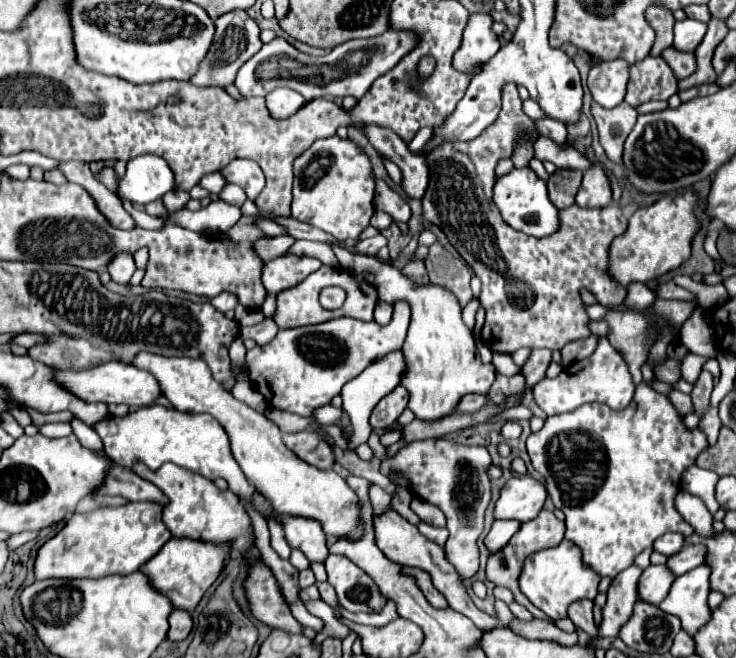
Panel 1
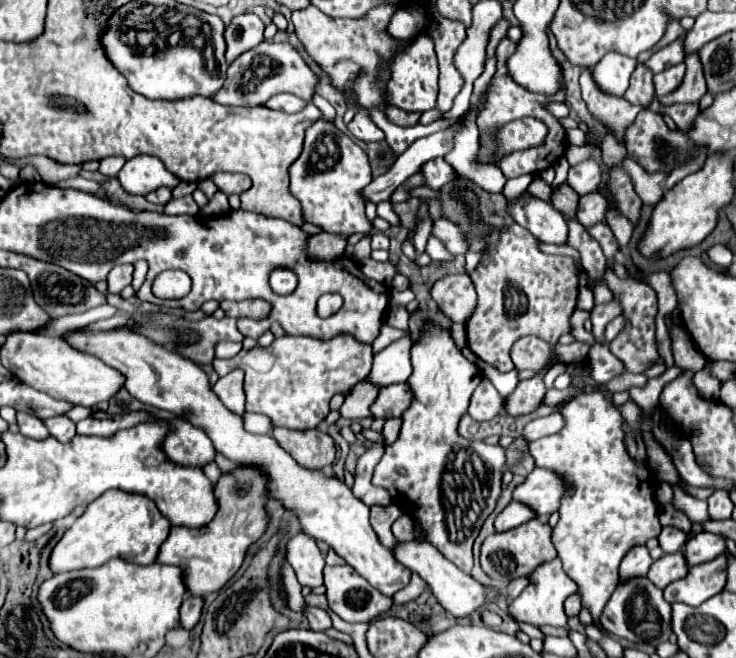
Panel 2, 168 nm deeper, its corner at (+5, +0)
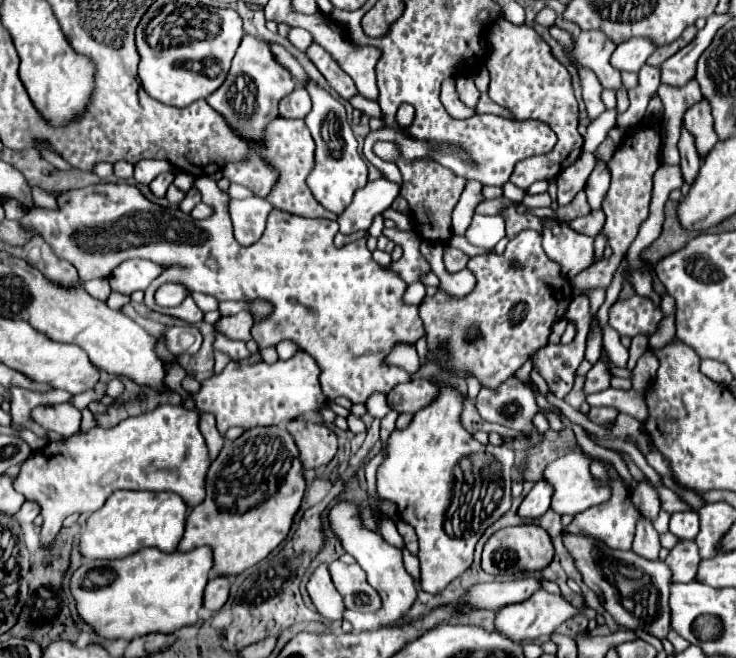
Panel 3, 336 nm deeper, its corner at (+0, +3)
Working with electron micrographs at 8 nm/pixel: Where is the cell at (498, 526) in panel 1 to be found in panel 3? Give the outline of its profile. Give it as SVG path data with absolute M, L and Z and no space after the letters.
M539 480L533 490L525 496L525 500L519 506L519 514L527 516L527 518L539 518L541 514L545 514L551 506L551 494L553 494L553 486L549 486L545 480Z

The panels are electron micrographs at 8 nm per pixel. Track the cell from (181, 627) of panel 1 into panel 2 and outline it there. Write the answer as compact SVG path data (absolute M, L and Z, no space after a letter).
M188 597L184 605L180 605L180 627L190 631L198 619L200 619L200 609L202 609L202 597Z

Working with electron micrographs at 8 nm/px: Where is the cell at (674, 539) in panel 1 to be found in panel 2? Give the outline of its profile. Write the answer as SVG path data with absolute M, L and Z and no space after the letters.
M664 527L662 533L658 535L658 541L660 541L660 547L664 553L676 553L682 549L682 545L686 543L686 533L676 529L676 527Z

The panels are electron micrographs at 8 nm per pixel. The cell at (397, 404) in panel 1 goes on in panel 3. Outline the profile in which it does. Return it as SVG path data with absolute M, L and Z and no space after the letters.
M411 378L405 384L395 386L389 394L387 394L387 402L393 410L397 412L419 412L421 408L429 406L439 394L439 388L427 380L421 378Z

